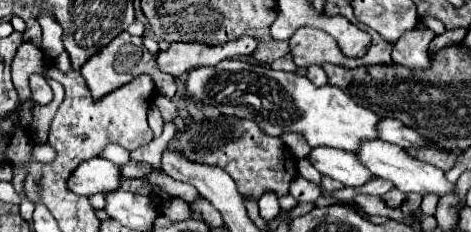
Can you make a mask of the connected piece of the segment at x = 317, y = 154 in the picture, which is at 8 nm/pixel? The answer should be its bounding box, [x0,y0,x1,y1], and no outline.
[307,146,373,186]

